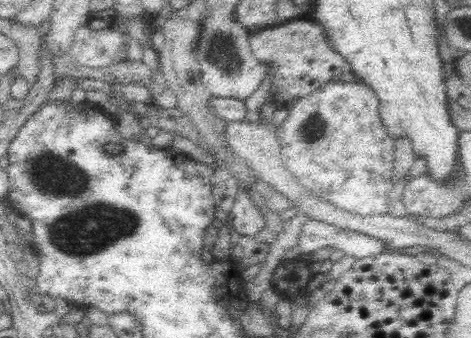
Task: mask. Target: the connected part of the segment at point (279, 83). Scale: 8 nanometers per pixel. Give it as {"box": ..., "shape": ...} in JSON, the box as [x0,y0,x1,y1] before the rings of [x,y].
{"box":[249,19,351,109],"shape":[[[291,19],[276,26],[264,28],[258,31],[251,32],[249,37],[249,45],[252,49],[252,54],[262,62],[270,62],[272,66],[272,87],[267,103],[275,105],[277,109],[285,109],[288,106],[297,103],[302,97],[312,94],[316,89],[319,89],[326,83],[329,83],[333,78],[338,77],[342,72],[351,71],[348,60],[344,56],[338,54],[332,44],[328,42],[326,36],[326,28],[317,22],[304,21],[302,19]]]}

